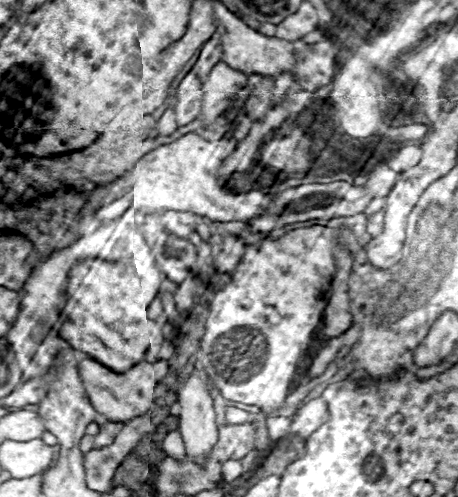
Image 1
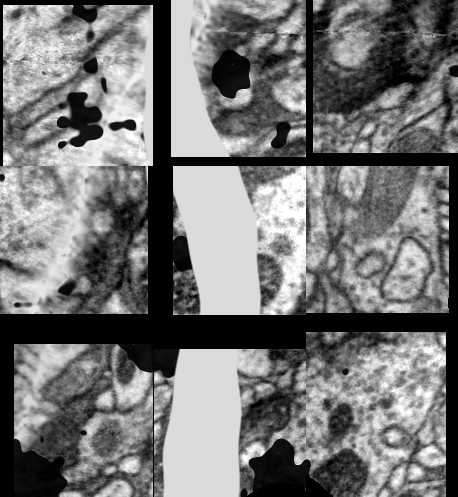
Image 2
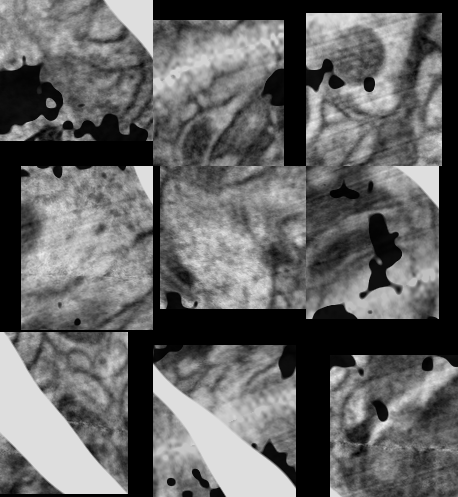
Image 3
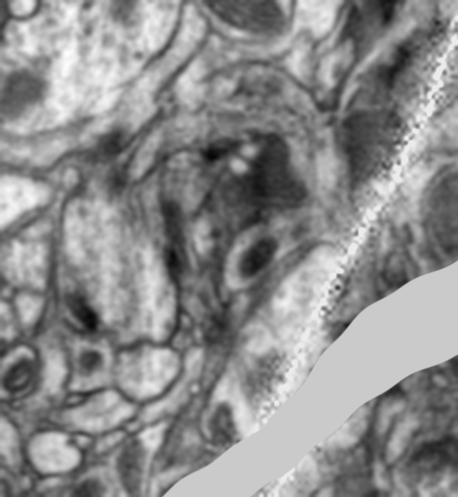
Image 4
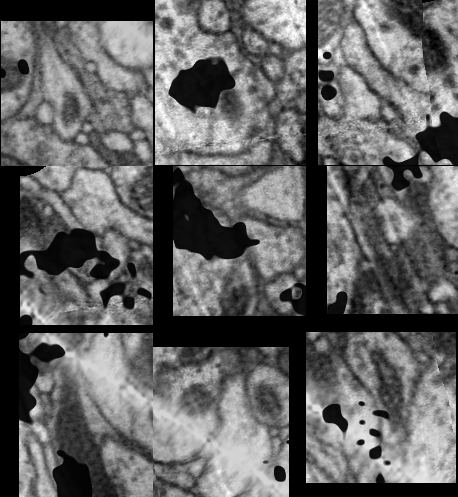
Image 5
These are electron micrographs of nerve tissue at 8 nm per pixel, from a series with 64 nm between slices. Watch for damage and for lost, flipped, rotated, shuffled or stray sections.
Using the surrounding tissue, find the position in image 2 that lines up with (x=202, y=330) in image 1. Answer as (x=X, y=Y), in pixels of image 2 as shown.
(x=123, y=262)

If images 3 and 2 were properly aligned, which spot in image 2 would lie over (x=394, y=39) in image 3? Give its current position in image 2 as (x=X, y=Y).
(x=294, y=265)

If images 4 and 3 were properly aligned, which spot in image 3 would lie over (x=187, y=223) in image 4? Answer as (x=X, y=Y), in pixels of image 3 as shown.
(x=289, y=222)

